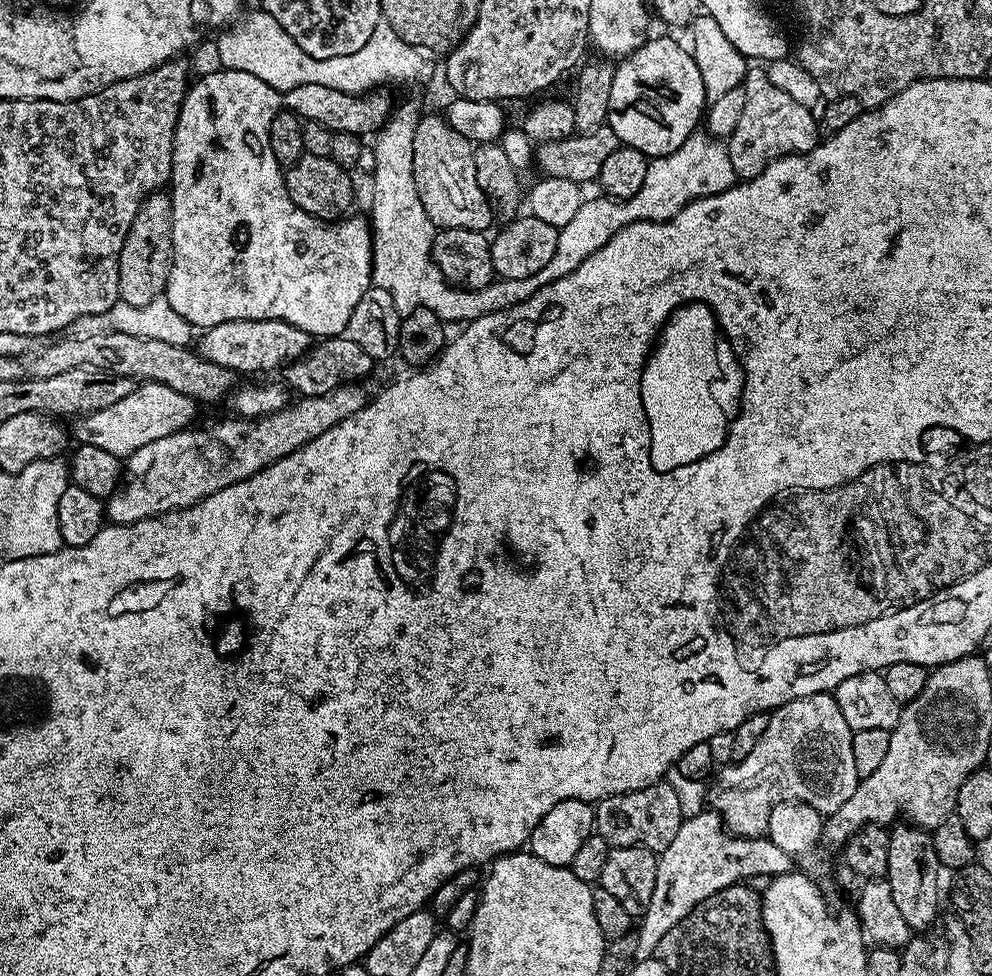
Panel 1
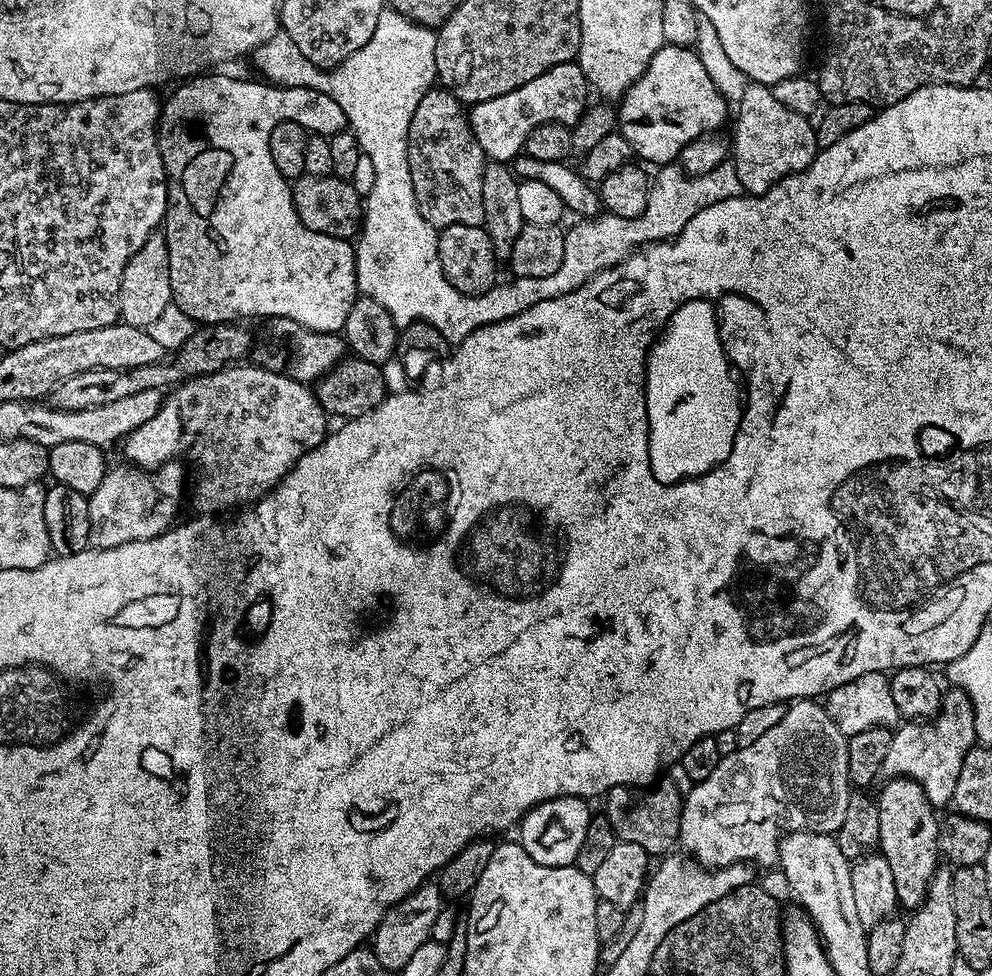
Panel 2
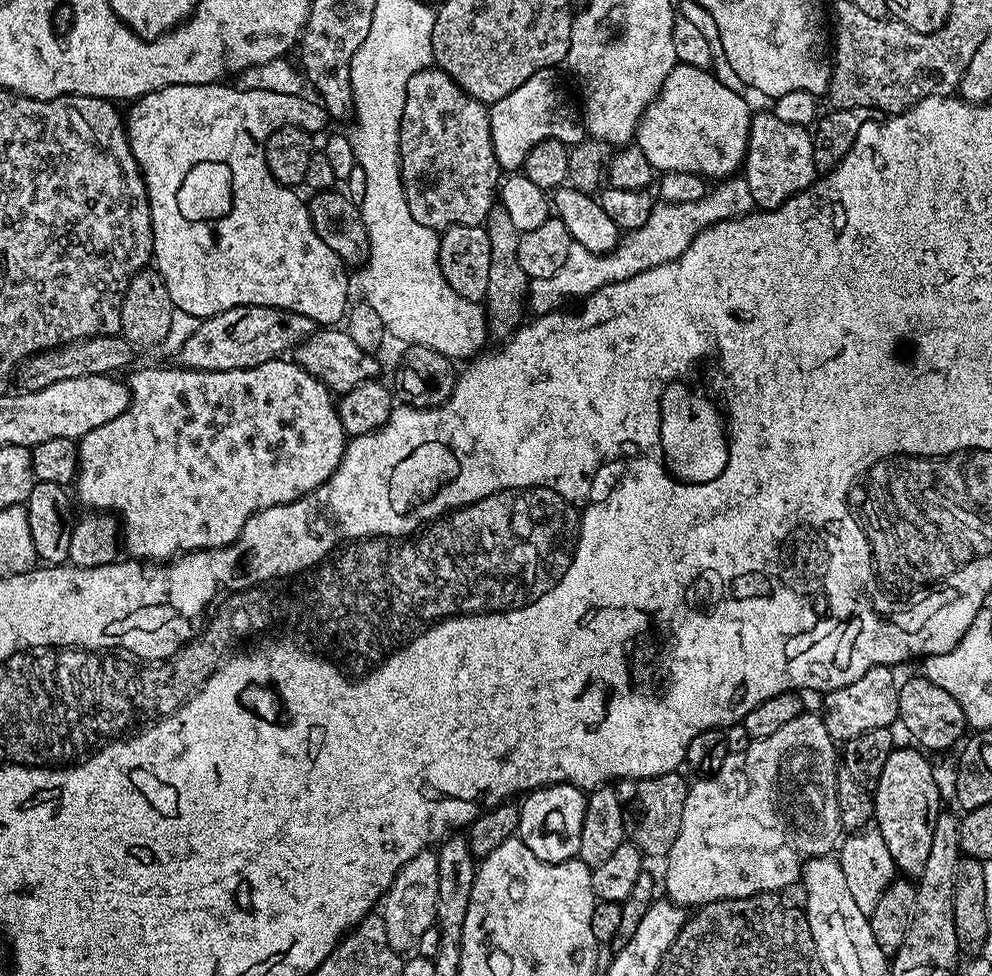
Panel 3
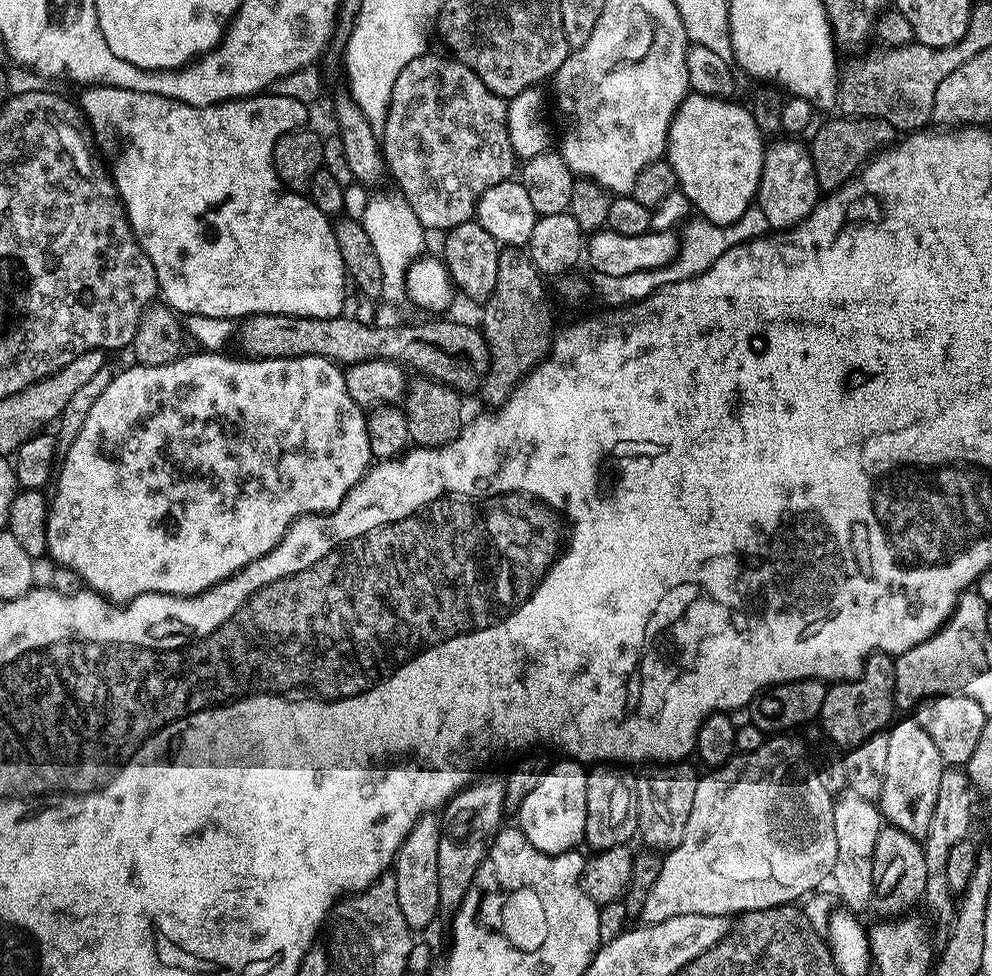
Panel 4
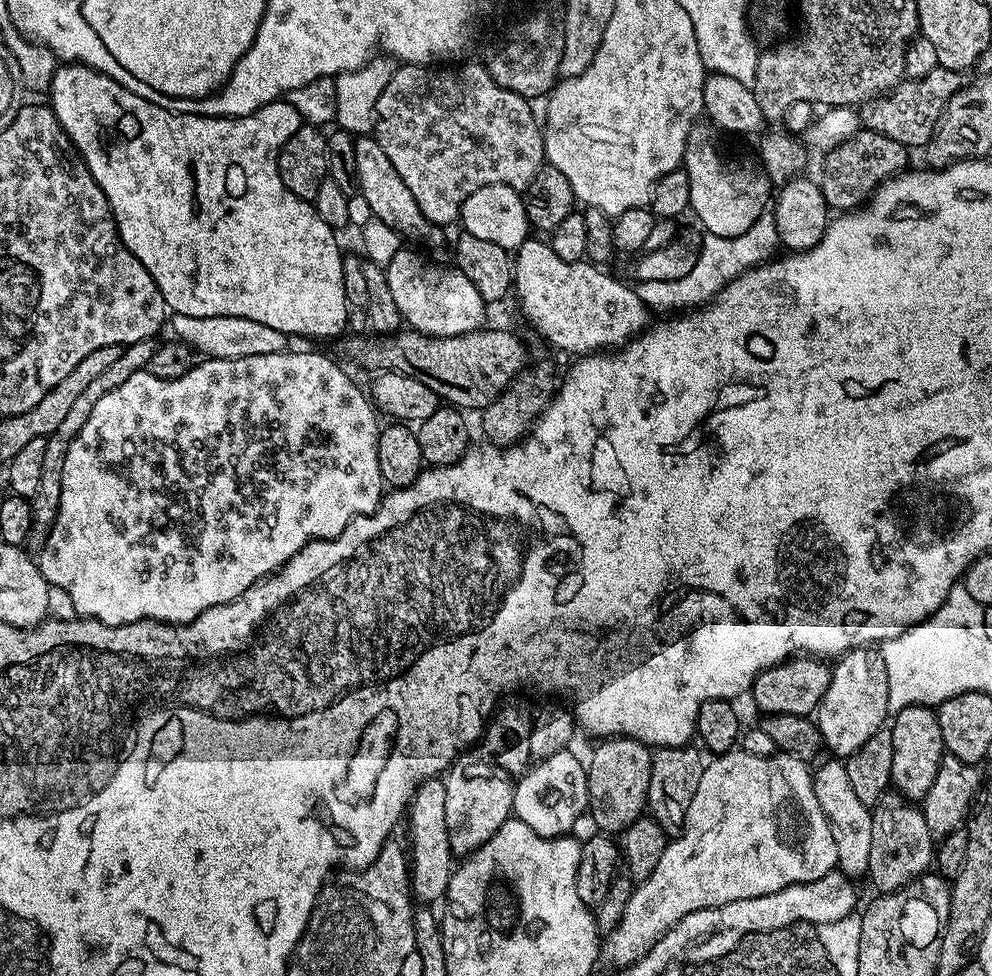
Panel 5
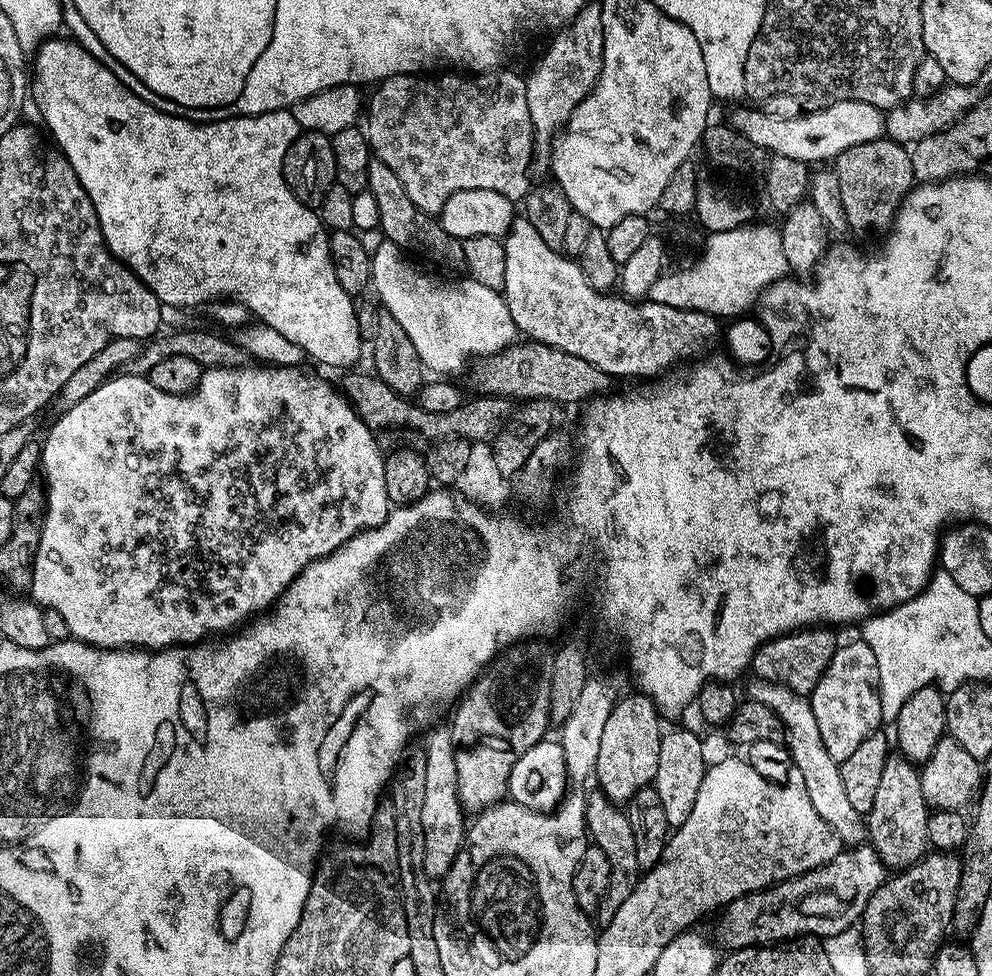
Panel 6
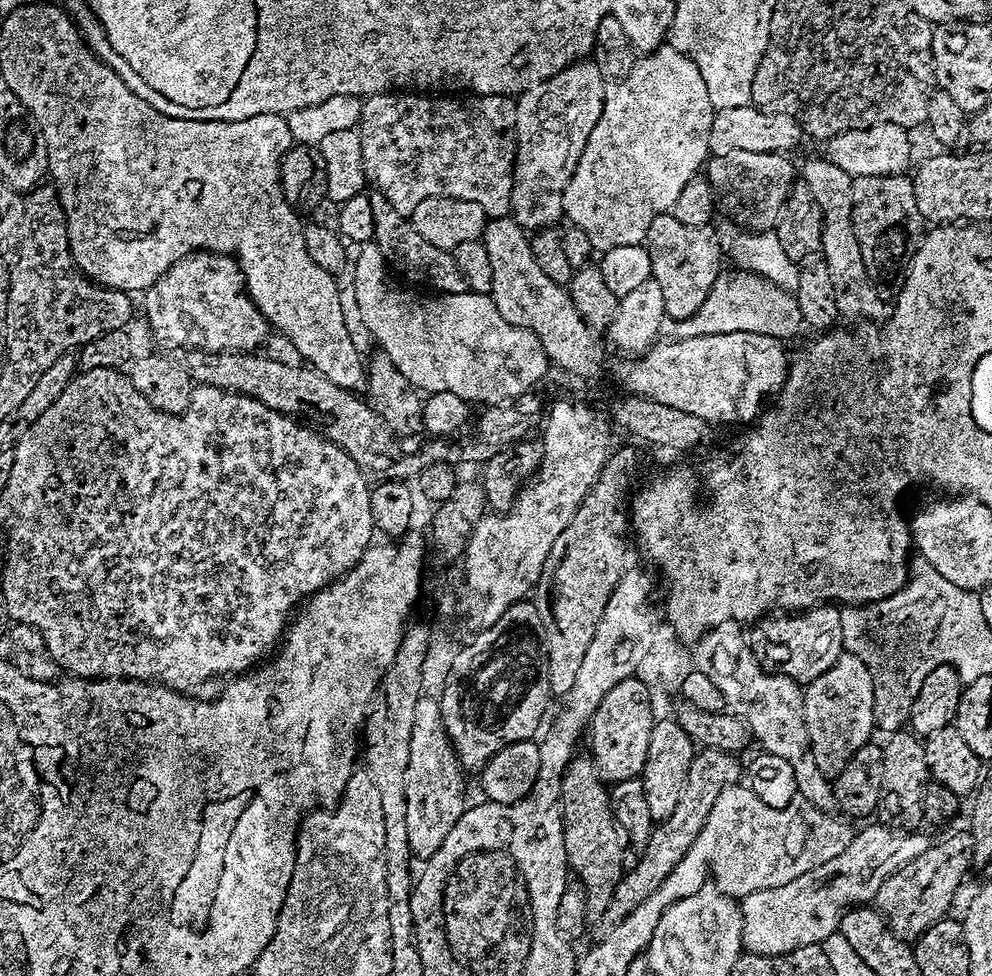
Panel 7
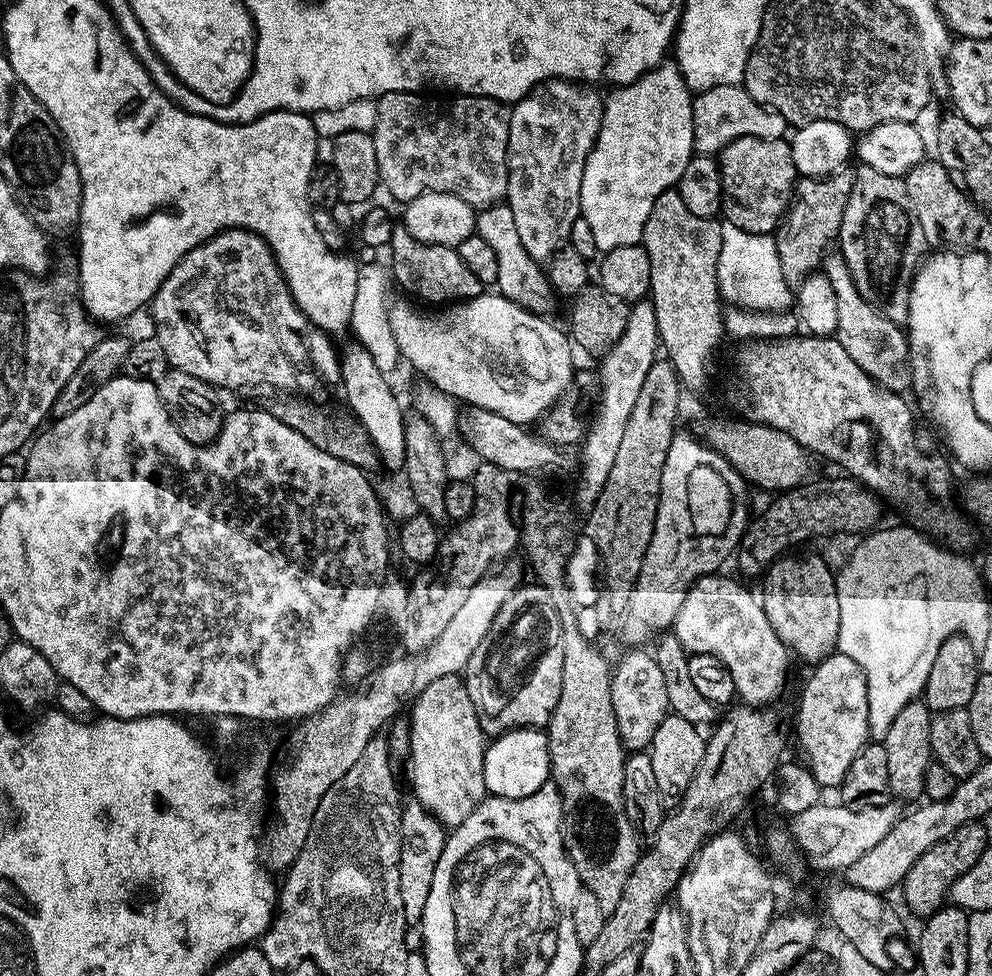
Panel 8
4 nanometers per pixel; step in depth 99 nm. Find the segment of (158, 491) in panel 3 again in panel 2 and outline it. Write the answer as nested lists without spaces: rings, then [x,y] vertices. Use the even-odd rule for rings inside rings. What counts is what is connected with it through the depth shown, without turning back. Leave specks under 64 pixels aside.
[[[244,366],[221,368],[219,372],[175,385],[163,397],[154,418],[142,422],[142,426],[122,441],[123,459],[141,469],[161,468],[167,460],[177,458],[193,460],[200,477],[196,480],[196,493],[192,500],[196,503],[195,511],[200,514],[220,514],[216,512],[223,508],[259,501],[265,492],[275,488],[291,468],[296,467],[298,460],[318,447],[330,431],[329,417],[309,385],[285,376],[283,372],[271,372],[255,366],[240,367]]]

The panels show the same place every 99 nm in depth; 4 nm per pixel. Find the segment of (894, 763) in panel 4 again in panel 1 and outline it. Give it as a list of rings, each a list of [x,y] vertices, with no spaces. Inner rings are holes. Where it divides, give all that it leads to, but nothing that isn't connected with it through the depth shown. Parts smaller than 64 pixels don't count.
[[[907,822],[897,823],[890,832],[890,866],[886,879],[894,902],[897,904],[899,912],[902,913],[906,926],[910,926],[913,933],[927,933],[931,929],[928,927],[935,922],[936,915],[938,915],[937,920],[941,915],[940,896],[942,900],[942,888],[940,892],[940,875],[942,875],[942,869],[938,862],[938,854],[934,854],[934,842],[931,835],[925,829],[915,827]]]

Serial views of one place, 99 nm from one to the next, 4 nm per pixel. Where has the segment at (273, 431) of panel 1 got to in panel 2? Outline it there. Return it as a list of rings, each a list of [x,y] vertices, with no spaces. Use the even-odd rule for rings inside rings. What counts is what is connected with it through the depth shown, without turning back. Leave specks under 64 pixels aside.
[[[179,459],[167,460],[161,468],[153,468],[151,471],[141,469],[135,465],[121,464],[118,467],[109,467],[103,476],[101,485],[94,494],[88,497],[87,504],[87,528],[88,542],[93,548],[109,549],[122,546],[125,542],[141,541],[144,538],[154,538],[162,534],[166,529],[177,523],[176,515],[180,512],[180,499],[184,496],[184,468],[185,465]]]

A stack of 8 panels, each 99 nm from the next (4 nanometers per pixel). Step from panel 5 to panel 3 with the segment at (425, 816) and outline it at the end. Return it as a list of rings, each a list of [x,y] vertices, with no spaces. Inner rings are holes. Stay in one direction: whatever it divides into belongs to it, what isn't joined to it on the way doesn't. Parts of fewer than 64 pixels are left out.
[[[425,850],[410,858],[410,862],[398,870],[394,882],[384,893],[382,915],[386,926],[386,942],[398,953],[411,953],[422,934],[435,925],[437,906],[438,858],[435,851]]]

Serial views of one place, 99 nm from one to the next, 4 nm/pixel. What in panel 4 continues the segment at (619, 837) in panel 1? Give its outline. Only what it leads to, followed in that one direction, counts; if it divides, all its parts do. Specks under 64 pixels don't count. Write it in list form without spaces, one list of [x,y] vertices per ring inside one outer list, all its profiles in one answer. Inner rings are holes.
[[[676,762],[671,766],[656,766],[653,772],[638,777],[636,784],[634,780],[634,828],[640,831],[645,849],[667,854],[682,842],[698,779],[698,772],[690,765],[688,762]]]

